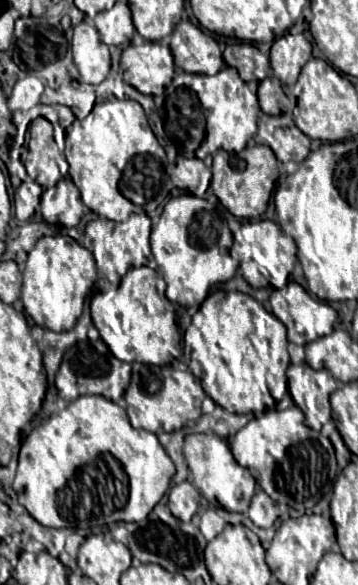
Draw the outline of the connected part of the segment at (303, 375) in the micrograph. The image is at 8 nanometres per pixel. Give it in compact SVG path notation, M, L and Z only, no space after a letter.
M307 363L290 364L286 372L288 390L295 405L305 415L305 425L321 431L329 425L329 435L336 430L331 416L330 395L337 381L326 369L314 370Z

